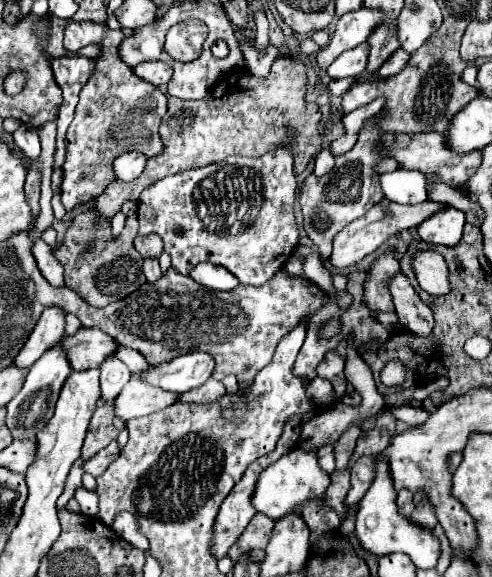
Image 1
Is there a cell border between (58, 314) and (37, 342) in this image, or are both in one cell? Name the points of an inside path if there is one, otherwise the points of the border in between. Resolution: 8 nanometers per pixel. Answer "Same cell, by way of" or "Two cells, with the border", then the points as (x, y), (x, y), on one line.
Same cell, by way of (37, 336)

